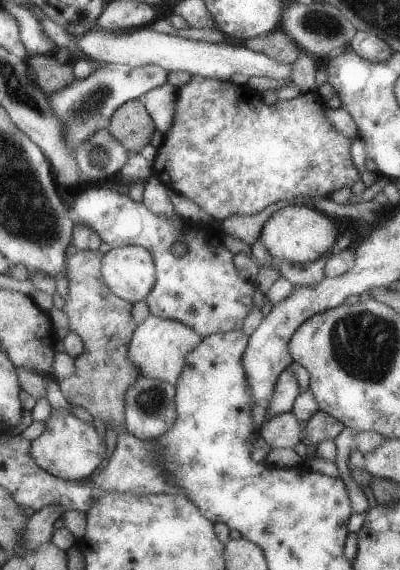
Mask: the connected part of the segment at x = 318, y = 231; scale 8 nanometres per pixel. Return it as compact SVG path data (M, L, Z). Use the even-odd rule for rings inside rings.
M286 204L266 219L262 225L259 240L273 259L304 264L304 262L312 262L320 256L328 254L341 233L338 220L326 216L314 207L310 207L308 204Z

